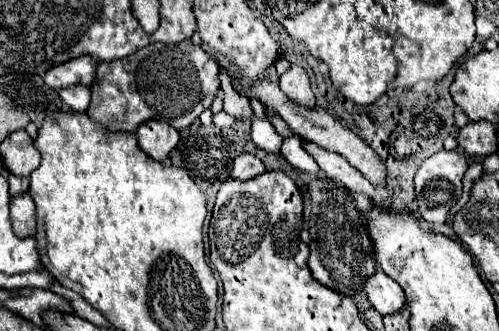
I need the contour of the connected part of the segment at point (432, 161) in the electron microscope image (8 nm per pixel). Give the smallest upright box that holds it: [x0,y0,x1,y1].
[414,151,468,223]

